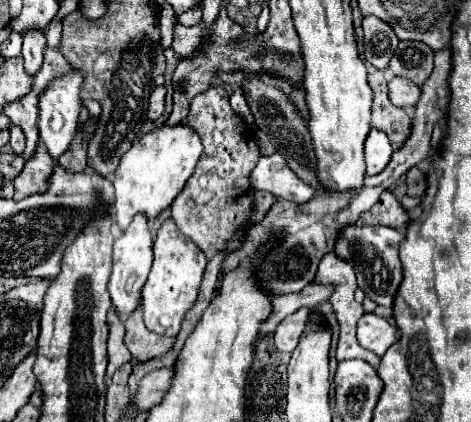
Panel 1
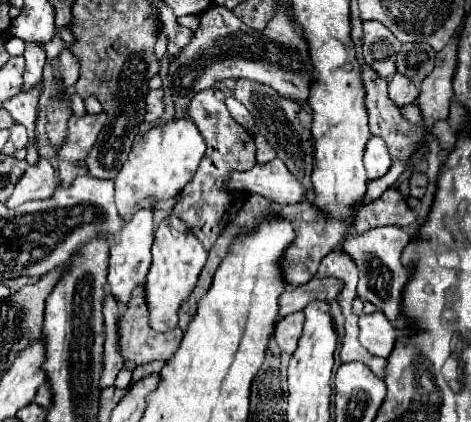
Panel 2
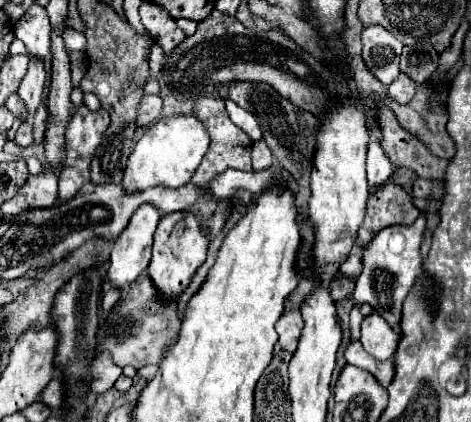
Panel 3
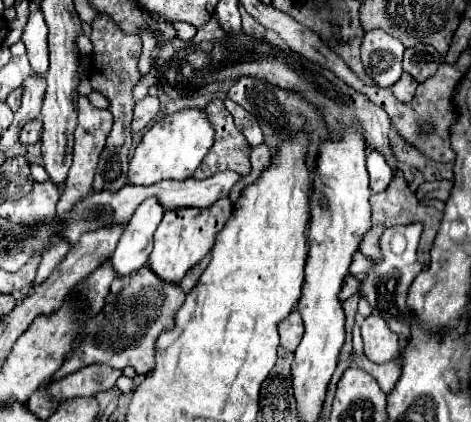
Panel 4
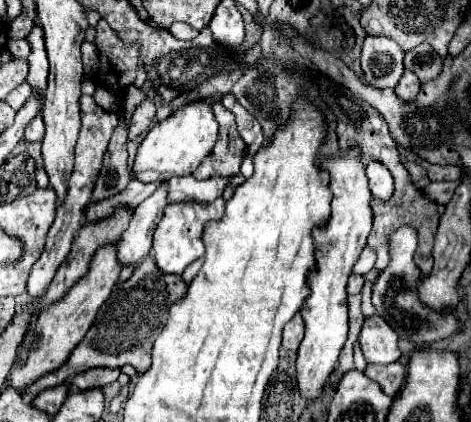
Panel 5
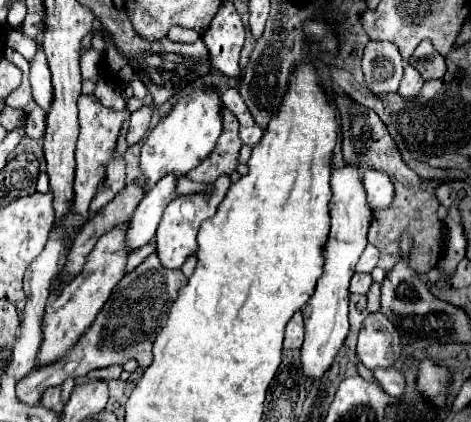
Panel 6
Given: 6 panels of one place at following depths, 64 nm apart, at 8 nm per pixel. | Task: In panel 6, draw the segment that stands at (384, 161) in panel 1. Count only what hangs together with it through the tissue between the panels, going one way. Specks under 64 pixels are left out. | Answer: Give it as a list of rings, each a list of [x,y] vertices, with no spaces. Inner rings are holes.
[[[364,170],[362,172],[362,184],[364,184],[368,206],[372,212],[374,210],[386,210],[390,206],[390,202],[394,200],[394,186],[384,172]]]

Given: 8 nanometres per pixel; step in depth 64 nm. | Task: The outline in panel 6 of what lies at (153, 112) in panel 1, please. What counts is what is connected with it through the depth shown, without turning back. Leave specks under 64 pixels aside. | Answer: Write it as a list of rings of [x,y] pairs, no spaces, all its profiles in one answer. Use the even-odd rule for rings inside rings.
[[[142,106],[140,110],[136,110],[130,116],[130,128],[128,128],[128,134],[126,134],[128,146],[134,146],[144,136],[144,132],[150,126],[150,116],[152,116],[152,110],[148,106]]]

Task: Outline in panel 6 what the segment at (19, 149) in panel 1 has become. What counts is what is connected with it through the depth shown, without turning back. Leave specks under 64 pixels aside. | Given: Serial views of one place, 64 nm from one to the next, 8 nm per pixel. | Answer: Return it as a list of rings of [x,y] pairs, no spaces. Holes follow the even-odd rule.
[[[34,106],[34,108],[28,112],[28,116],[26,116],[26,126],[24,126],[28,138],[42,138],[42,136],[44,136],[44,128],[46,128],[44,116],[46,116],[46,112],[44,112],[42,108],[38,108],[38,106]]]

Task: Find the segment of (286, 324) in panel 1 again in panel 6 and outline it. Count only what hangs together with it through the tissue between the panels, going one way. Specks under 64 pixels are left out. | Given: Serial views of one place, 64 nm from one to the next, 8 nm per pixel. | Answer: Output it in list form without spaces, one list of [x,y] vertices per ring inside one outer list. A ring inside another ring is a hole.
[[[296,312],[286,326],[284,348],[300,348],[302,342],[304,342],[304,320],[302,320],[302,312]]]

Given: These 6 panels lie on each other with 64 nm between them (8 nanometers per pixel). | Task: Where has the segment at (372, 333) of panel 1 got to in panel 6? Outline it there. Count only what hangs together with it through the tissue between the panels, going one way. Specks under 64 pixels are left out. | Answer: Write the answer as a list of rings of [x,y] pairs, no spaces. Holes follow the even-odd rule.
[[[382,312],[368,314],[360,336],[358,336],[358,348],[356,348],[358,360],[374,370],[374,368],[390,368],[400,358],[400,334],[396,332],[396,326],[384,316]]]

